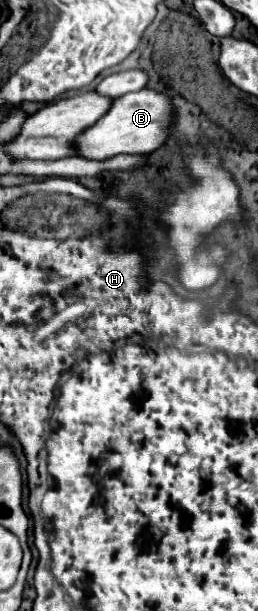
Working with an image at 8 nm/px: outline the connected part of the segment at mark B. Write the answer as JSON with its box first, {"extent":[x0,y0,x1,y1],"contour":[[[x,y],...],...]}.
{"extent":[72,89,174,161],"contour":[[[142,89],[142,91],[128,93],[112,101],[108,113],[104,113],[100,123],[76,135],[76,141],[72,141],[72,145],[78,157],[90,159],[90,161],[106,161],[122,153],[124,155],[148,155],[166,141],[172,121],[174,121],[174,107],[170,99],[152,89]]]}

